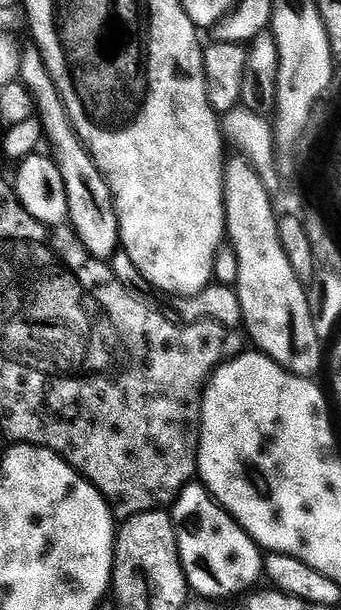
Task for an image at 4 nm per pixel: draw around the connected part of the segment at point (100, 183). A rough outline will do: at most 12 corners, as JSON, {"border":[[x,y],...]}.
{"border":[[40,49],[20,77],[66,184],[68,222],[99,260],[120,246],[106,180],[72,127]]}

